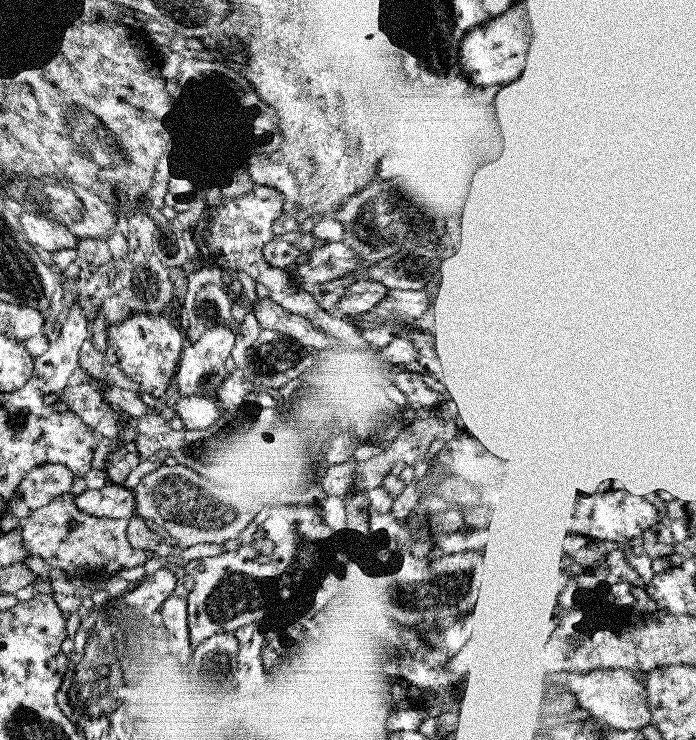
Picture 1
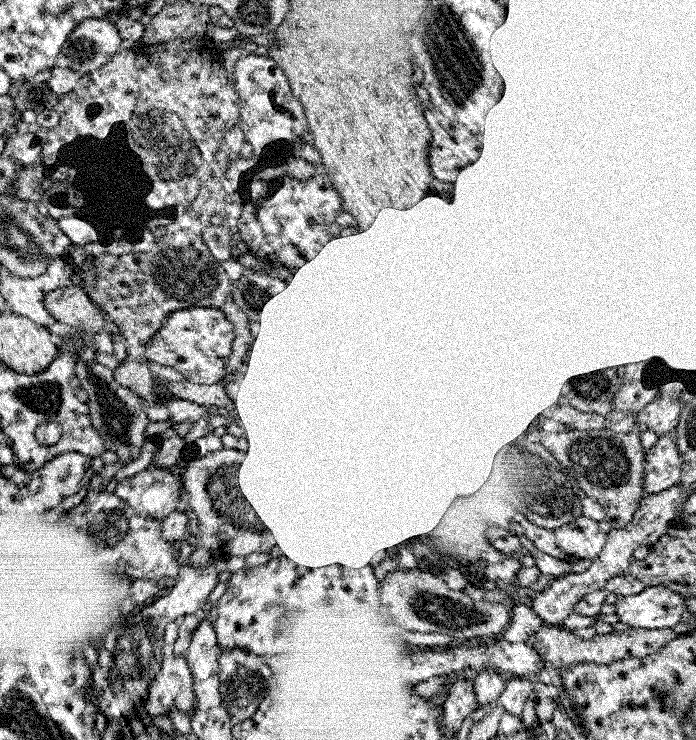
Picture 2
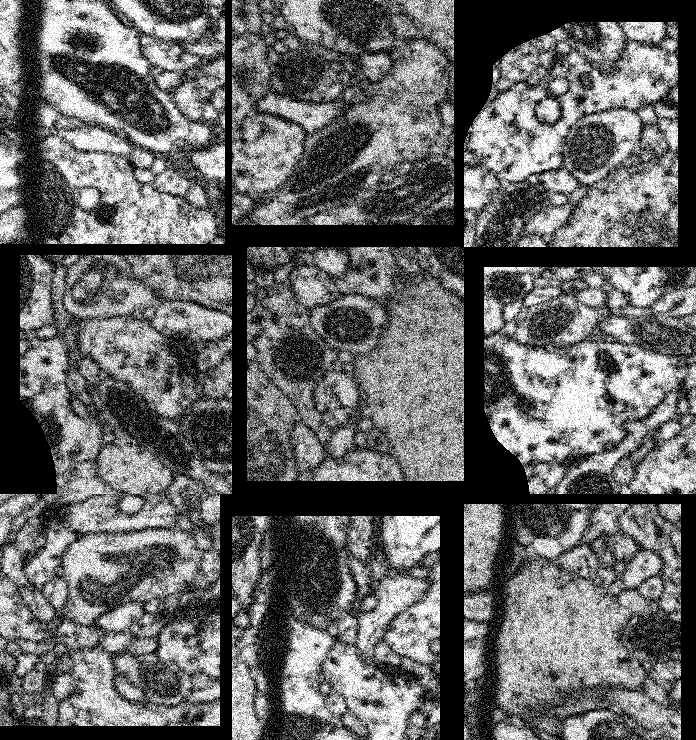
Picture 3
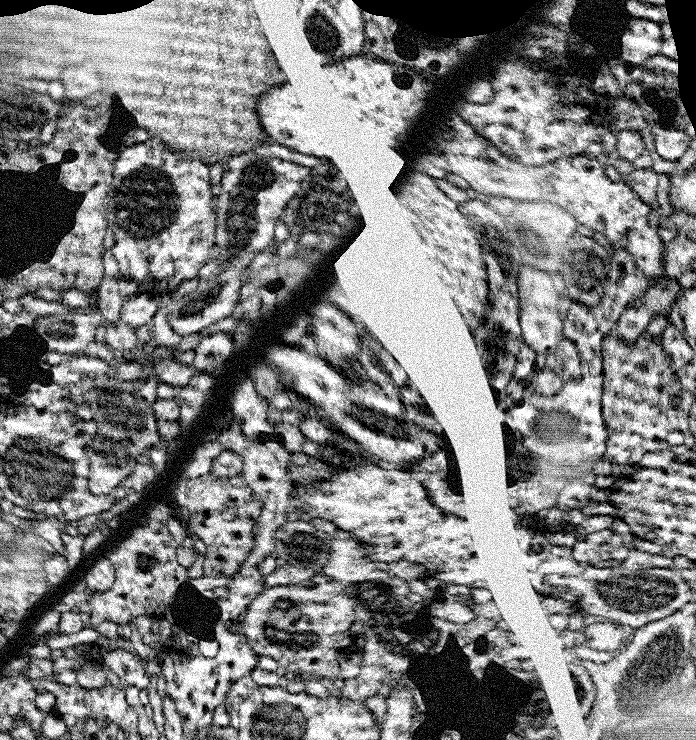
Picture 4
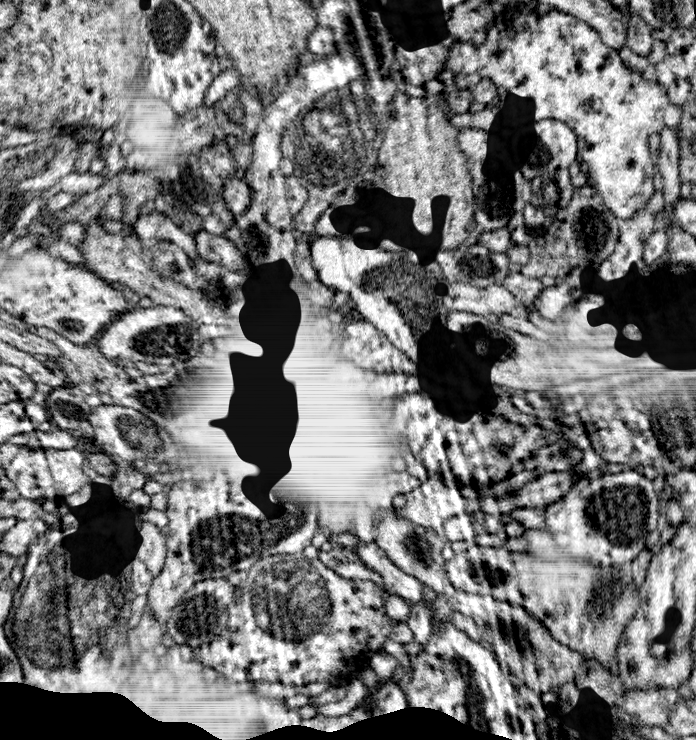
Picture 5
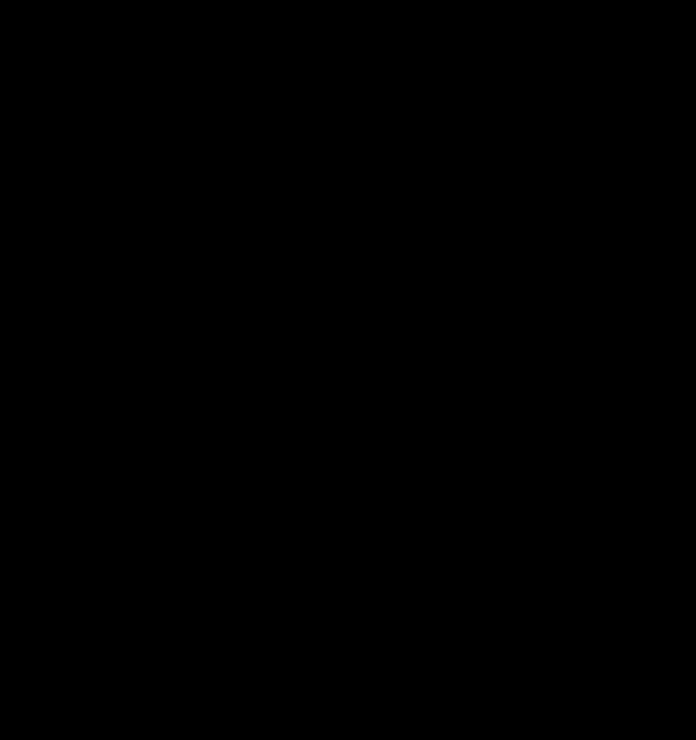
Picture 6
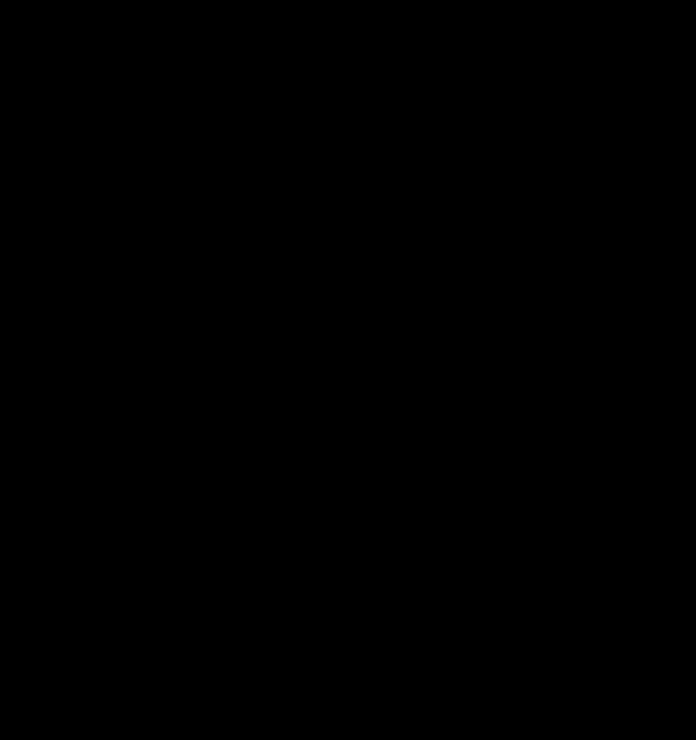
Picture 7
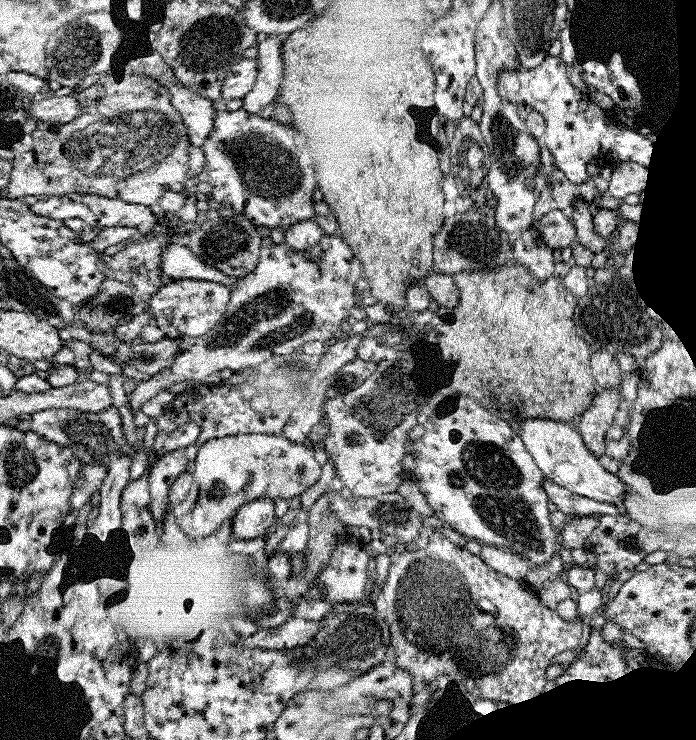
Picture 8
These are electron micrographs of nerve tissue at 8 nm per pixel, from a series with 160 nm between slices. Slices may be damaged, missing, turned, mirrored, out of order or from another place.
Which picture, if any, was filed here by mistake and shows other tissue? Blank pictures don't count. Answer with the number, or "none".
none

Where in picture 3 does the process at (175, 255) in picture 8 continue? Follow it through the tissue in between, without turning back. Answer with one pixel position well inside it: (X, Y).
(314, 116)

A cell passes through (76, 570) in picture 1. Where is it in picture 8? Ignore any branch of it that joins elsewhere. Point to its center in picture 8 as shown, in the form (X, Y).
(139, 534)

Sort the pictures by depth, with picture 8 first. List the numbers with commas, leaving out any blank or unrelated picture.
8, 3, 2, 1, 5, 4

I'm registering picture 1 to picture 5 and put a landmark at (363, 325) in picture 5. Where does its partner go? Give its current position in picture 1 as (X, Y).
(409, 376)

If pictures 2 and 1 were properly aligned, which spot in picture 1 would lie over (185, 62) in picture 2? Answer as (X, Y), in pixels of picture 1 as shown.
(105, 54)

